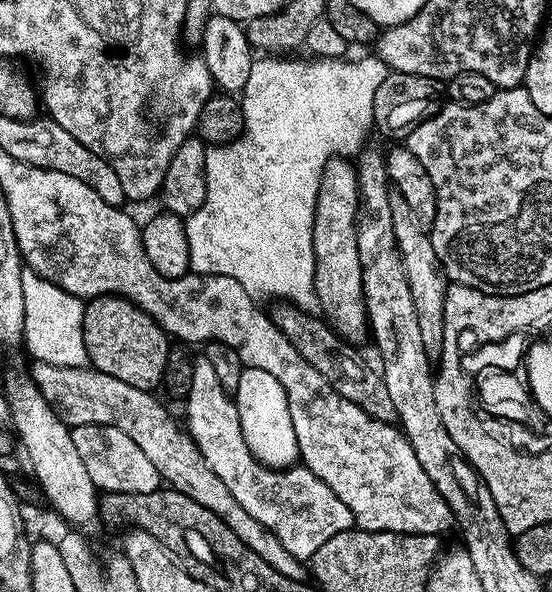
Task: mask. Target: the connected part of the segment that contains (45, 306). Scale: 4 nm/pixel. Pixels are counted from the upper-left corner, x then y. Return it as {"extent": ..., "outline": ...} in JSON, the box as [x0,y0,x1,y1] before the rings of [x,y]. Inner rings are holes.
{"extent":[21,270,88,368],"outline":[[[25,270],[21,274],[21,294],[25,302],[21,344],[22,347],[27,347],[30,359],[66,368],[84,367],[88,363],[83,341],[84,301],[30,270]]]}

